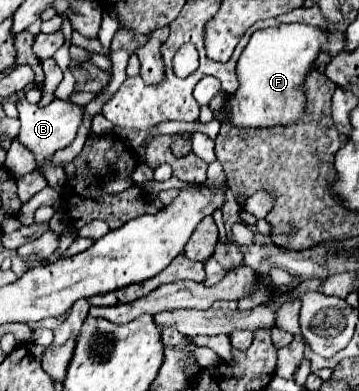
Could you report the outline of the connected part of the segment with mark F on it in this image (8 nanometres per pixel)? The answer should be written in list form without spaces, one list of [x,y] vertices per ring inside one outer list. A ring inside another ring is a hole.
[[[304,23],[256,31],[236,63],[238,89],[228,95],[224,107],[216,113],[216,119],[220,123],[228,121],[238,129],[262,129],[300,121],[306,109],[306,75],[314,69],[314,61],[328,43],[328,37],[328,31]]]

